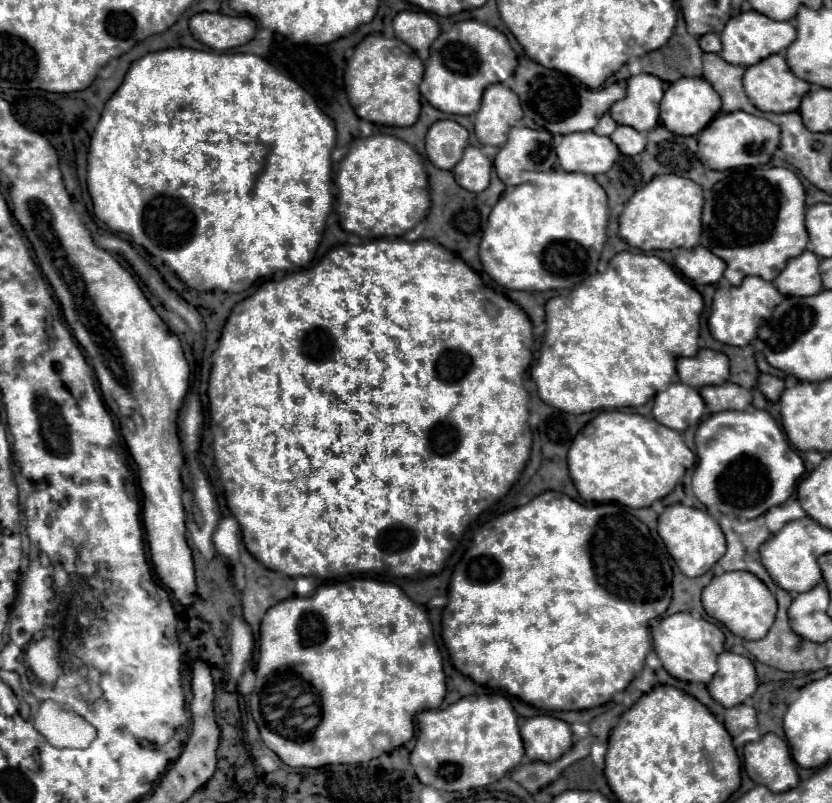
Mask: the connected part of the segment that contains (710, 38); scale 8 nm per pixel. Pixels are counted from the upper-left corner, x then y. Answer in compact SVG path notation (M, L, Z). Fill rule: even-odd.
M705 34L699 38L699 46L703 52L721 52L721 40L717 34Z

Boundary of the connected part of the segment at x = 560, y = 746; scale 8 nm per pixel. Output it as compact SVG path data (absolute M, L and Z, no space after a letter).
M533 716L521 726L521 738L529 760L553 762L561 758L573 744L571 726L555 716Z

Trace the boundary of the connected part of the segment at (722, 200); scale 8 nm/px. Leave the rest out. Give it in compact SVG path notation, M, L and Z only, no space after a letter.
M739 168L717 182L703 206L701 244L725 260L725 278L735 286L745 276L775 280L785 262L807 246L805 190L789 168Z

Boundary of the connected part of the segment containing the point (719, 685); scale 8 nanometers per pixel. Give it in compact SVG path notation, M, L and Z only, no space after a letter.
M723 652L717 664L719 670L707 684L707 690L721 706L737 706L757 690L757 674L749 658L733 652Z

